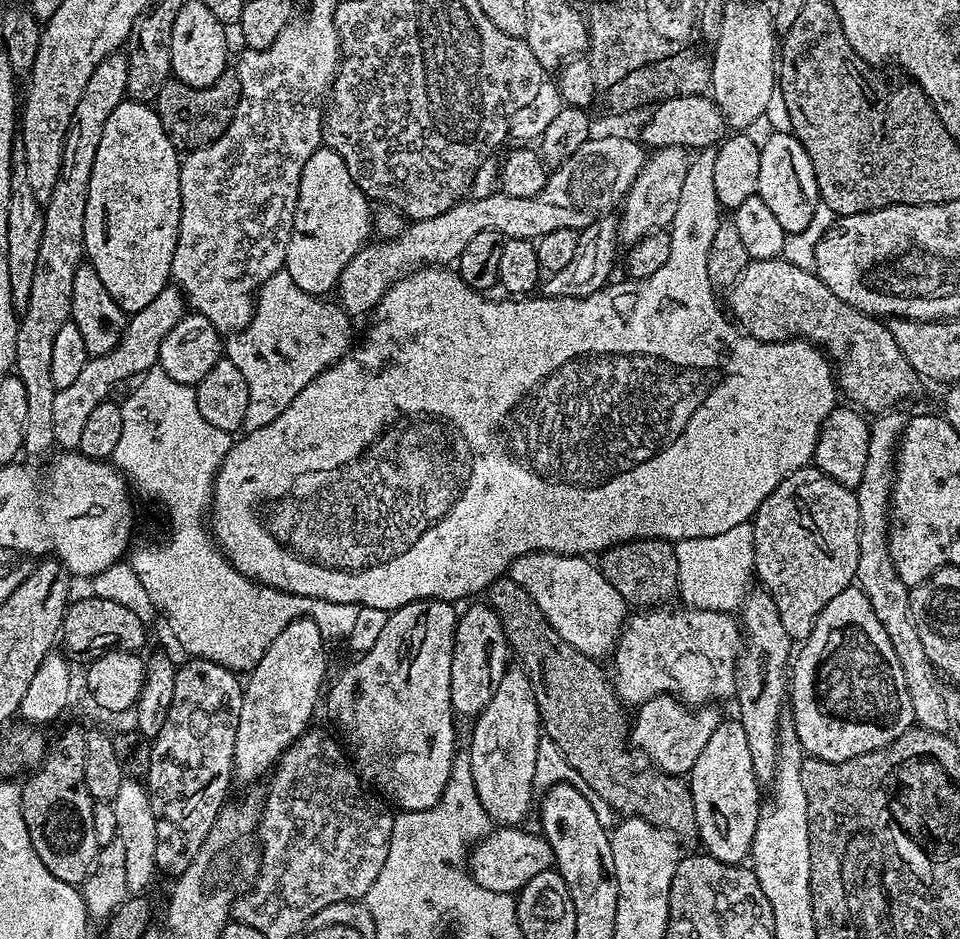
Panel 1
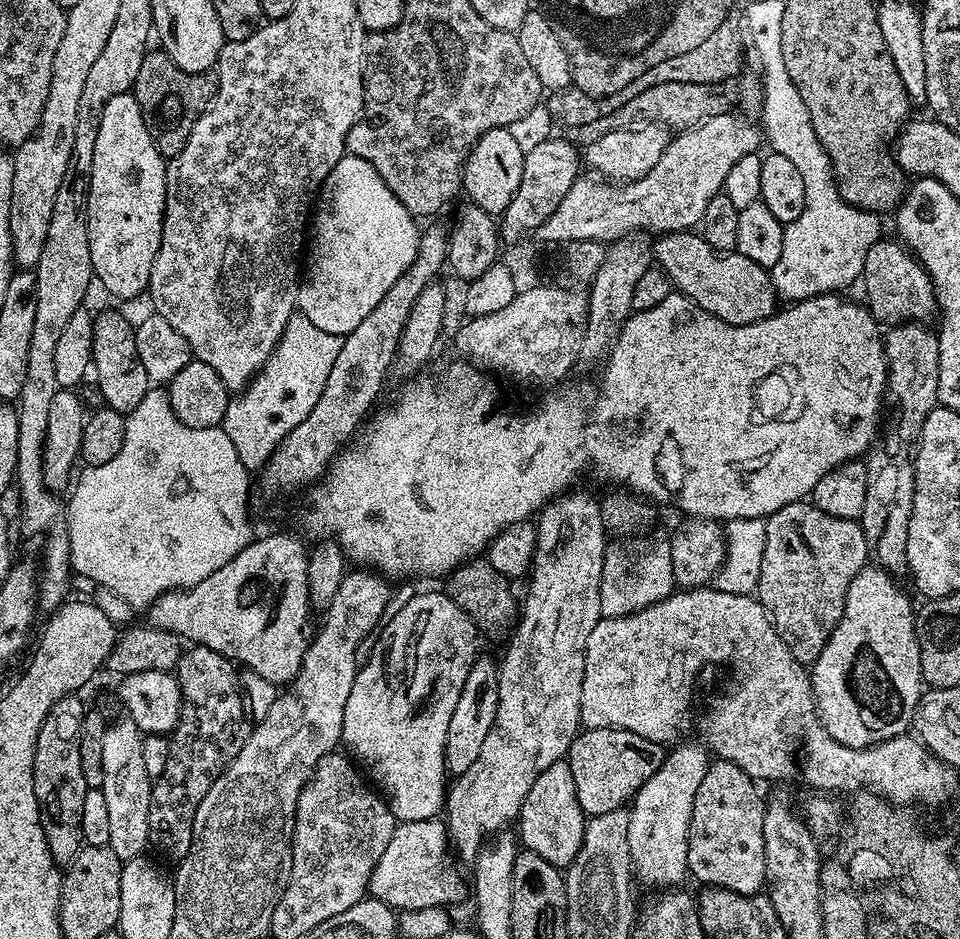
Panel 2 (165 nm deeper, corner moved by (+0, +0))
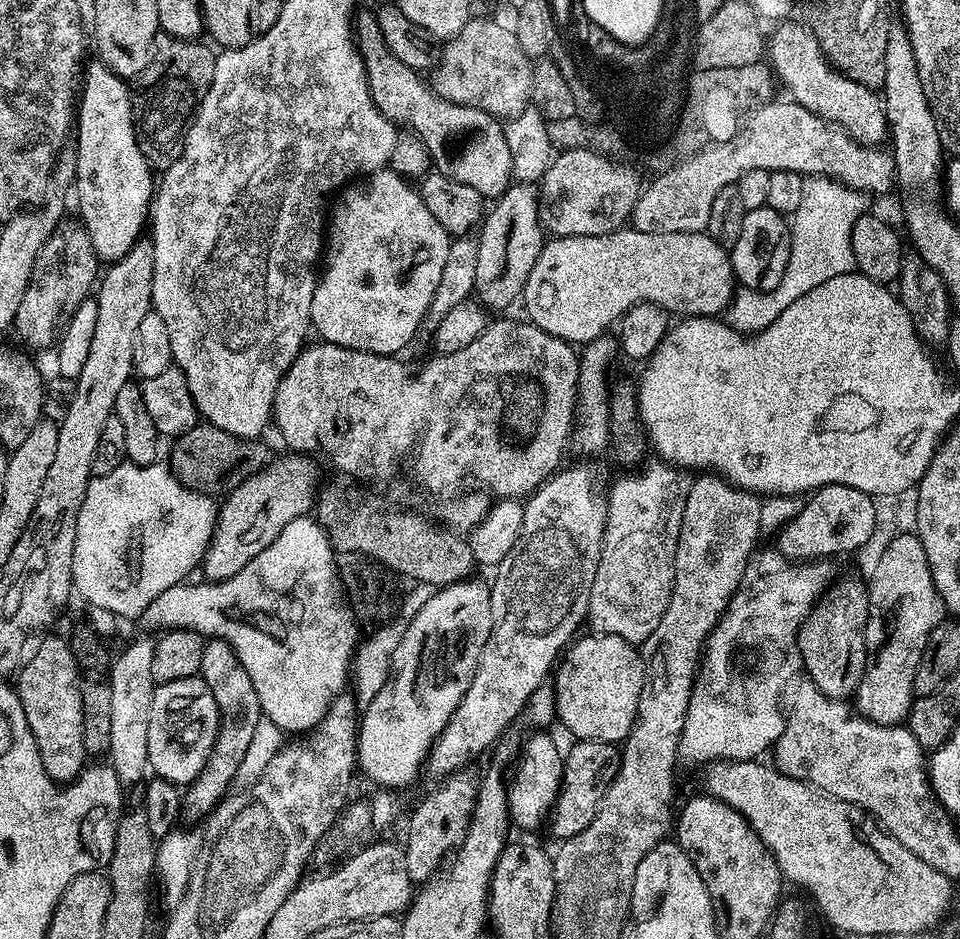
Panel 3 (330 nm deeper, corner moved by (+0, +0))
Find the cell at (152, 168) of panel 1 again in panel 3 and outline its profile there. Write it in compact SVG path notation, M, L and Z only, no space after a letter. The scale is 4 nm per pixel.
M93 62L88 69L83 69L82 87L78 92L78 111L74 116L74 147L76 150L76 178L74 181L74 189L76 188L76 204L80 207L80 213L78 213L79 219L82 221L84 228L90 234L90 242L94 246L97 256L104 262L115 262L122 259L124 255L128 253L130 249L134 247L136 241L141 239L143 230L145 231L146 225L150 220L150 209L154 199L154 175L153 169L150 167L148 159L142 154L142 150L138 146L136 141L136 127L132 124L132 98L133 93L130 91L121 77L116 76L111 72L105 64L99 62Z

